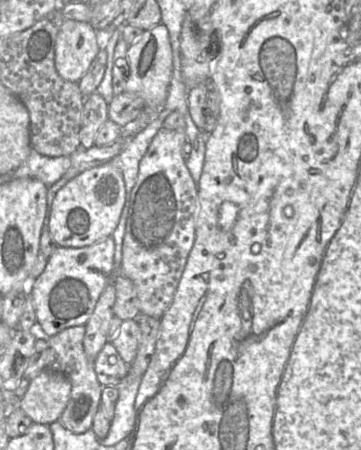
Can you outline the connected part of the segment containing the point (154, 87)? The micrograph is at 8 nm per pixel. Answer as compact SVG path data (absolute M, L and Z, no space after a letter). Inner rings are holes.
M163 24L144 30L142 35L127 50L129 75L126 82L126 92L141 97L146 109L162 108L170 86L173 71L173 53L169 31Z

